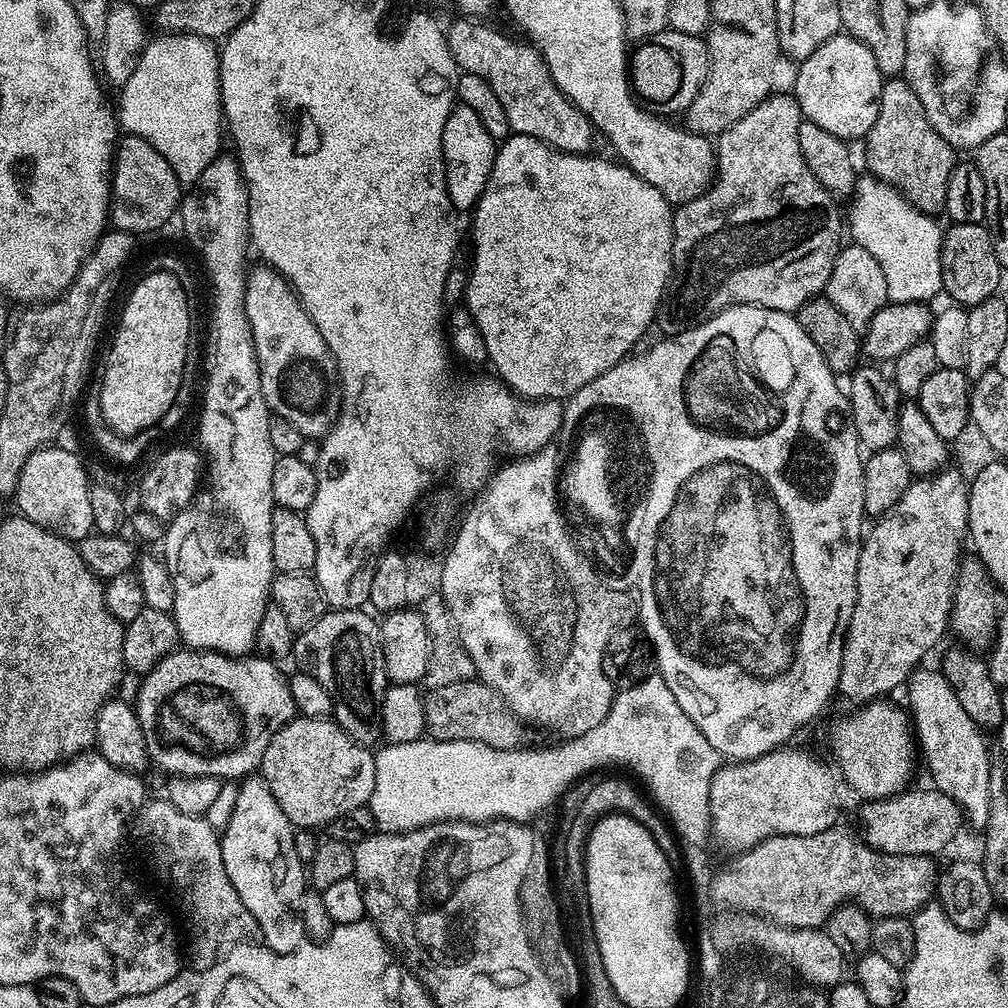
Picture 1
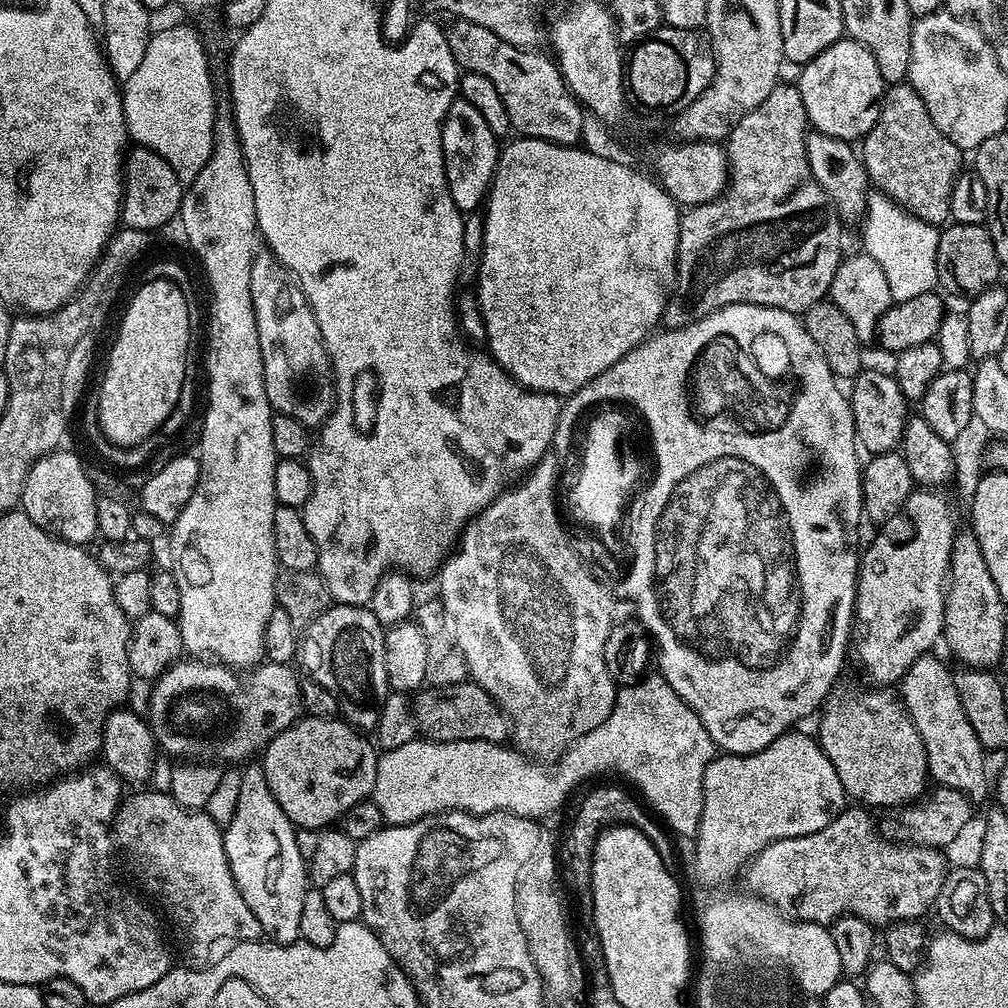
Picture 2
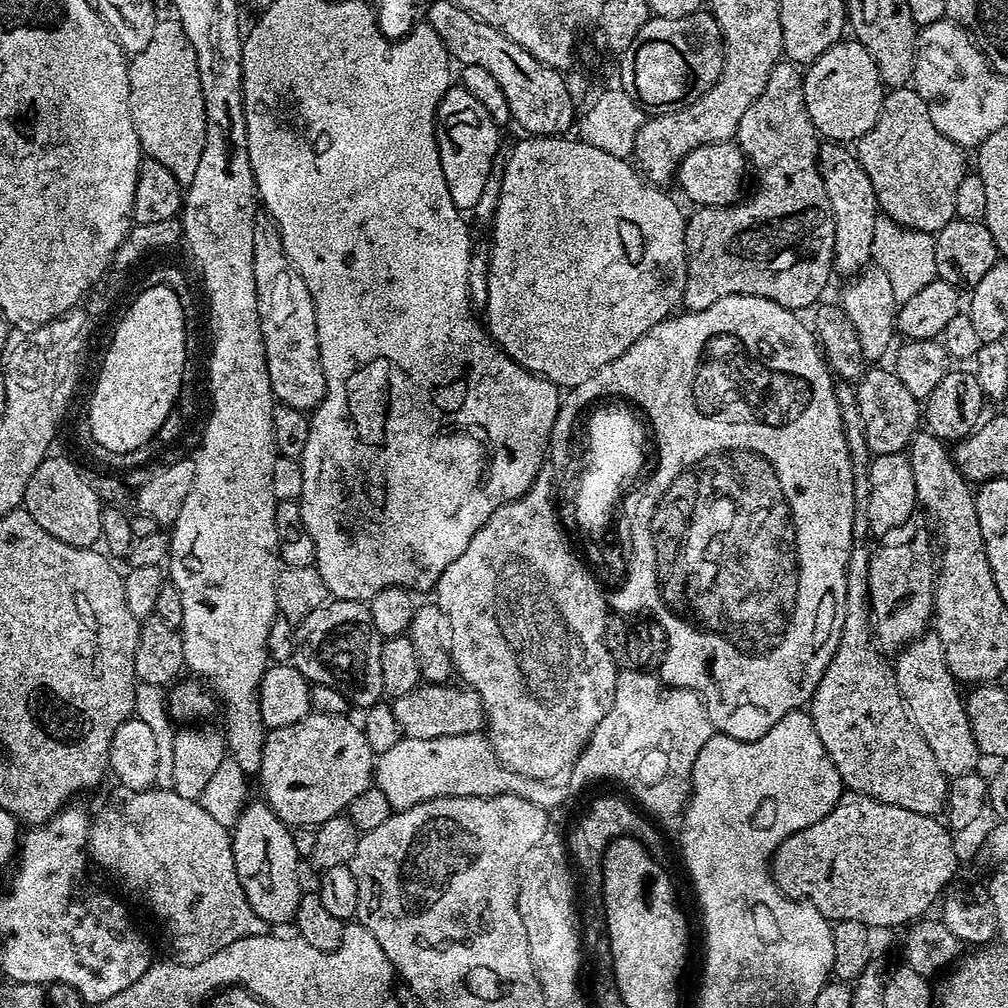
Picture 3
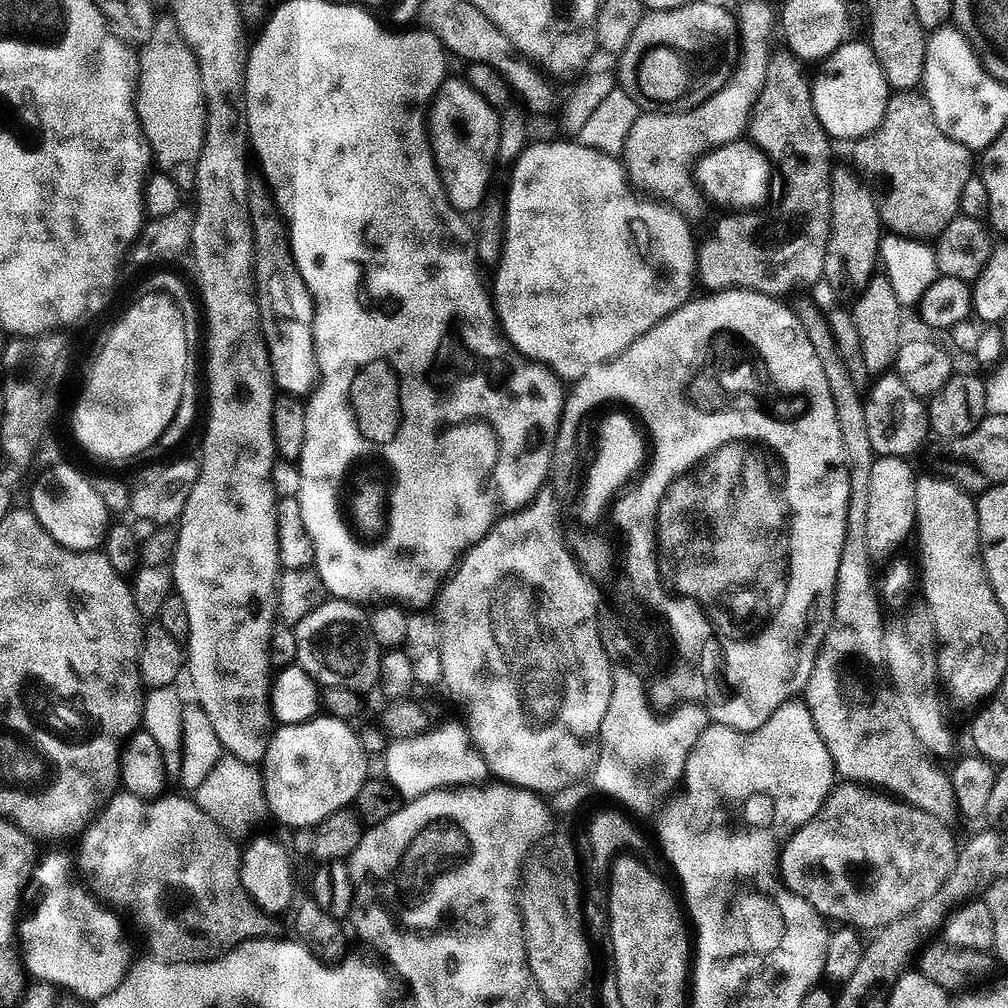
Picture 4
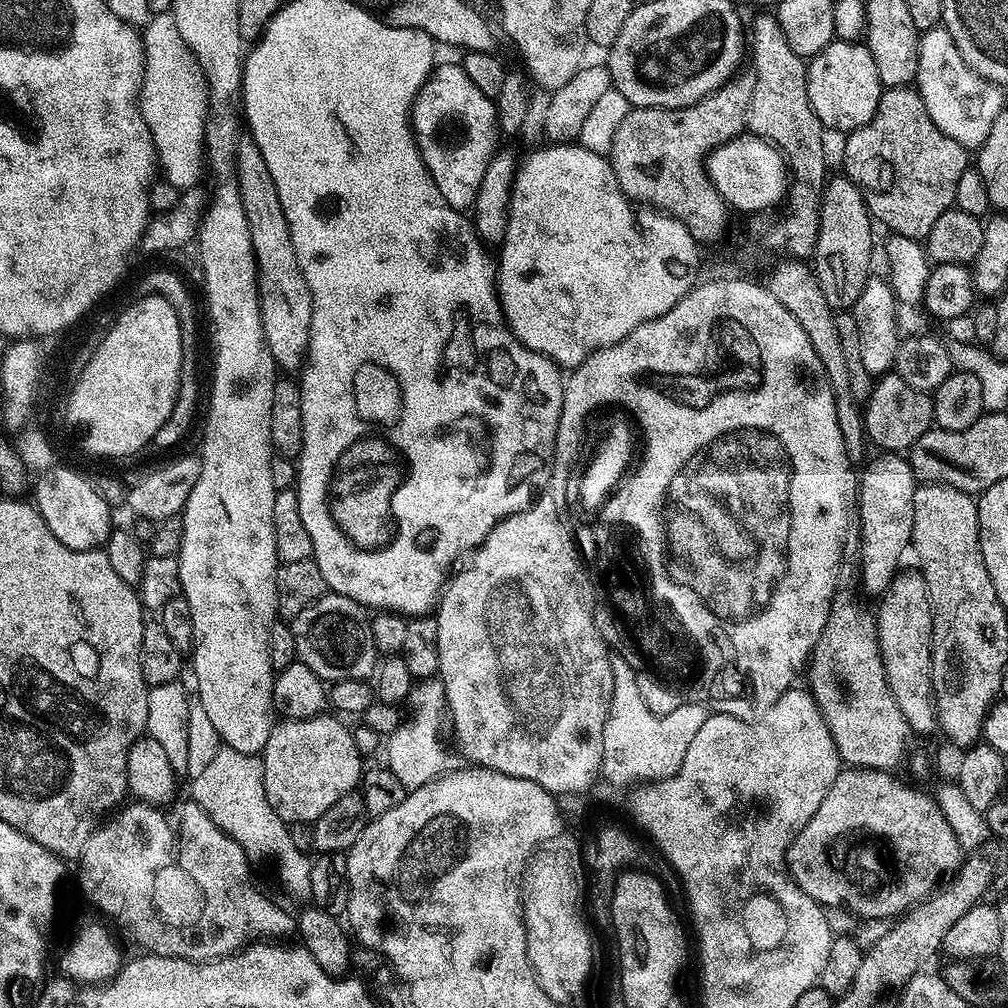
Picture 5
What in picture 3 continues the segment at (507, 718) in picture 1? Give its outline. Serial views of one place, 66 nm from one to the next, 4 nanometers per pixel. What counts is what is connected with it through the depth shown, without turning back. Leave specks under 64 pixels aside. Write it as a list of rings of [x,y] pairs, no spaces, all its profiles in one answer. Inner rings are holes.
[[[421,683],[410,694],[391,701],[394,722],[398,722],[401,737],[409,740],[433,740],[447,736],[471,736],[482,728],[482,709],[478,694],[467,686],[455,688],[455,683]]]

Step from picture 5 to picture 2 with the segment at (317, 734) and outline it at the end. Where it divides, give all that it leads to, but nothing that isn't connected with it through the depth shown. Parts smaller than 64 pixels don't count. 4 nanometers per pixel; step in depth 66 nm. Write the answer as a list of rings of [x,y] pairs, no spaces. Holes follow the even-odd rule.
[[[305,715],[268,741],[262,765],[270,794],[296,828],[323,830],[335,825],[350,806],[375,793],[378,752],[364,736],[343,719]]]

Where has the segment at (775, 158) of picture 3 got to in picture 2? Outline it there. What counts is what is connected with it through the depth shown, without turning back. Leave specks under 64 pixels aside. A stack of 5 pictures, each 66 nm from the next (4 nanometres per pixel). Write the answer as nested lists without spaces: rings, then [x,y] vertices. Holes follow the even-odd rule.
[[[787,82],[776,84],[774,90],[770,90],[770,94],[766,94],[766,102],[762,102],[754,110],[741,116],[732,125],[732,131],[726,137],[726,151],[730,169],[728,187],[724,189],[724,193],[718,199],[712,200],[708,204],[691,205],[680,218],[678,254],[676,255],[676,287],[672,289],[672,299],[669,300],[664,311],[662,324],[665,329],[681,328],[687,324],[693,324],[706,318],[712,312],[717,312],[718,309],[731,304],[761,304],[767,308],[803,314],[810,310],[810,306],[814,306],[829,295],[834,282],[834,274],[838,270],[842,253],[845,251],[845,249],[843,250],[844,236],[840,233],[840,227],[842,227],[840,217],[837,216],[835,208],[825,206],[828,204],[828,196],[822,190],[822,186],[818,186],[818,182],[810,170],[808,151],[806,150],[806,138],[809,131],[808,115],[806,114],[806,106],[802,102],[800,89],[795,83],[787,84]]]

